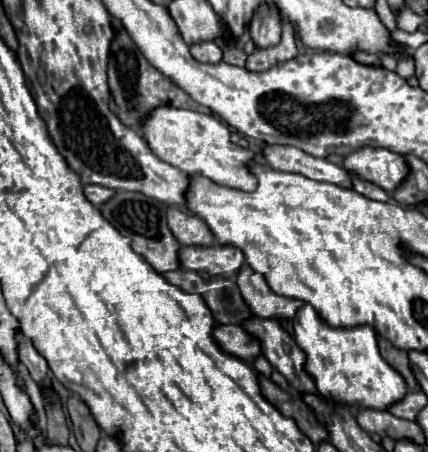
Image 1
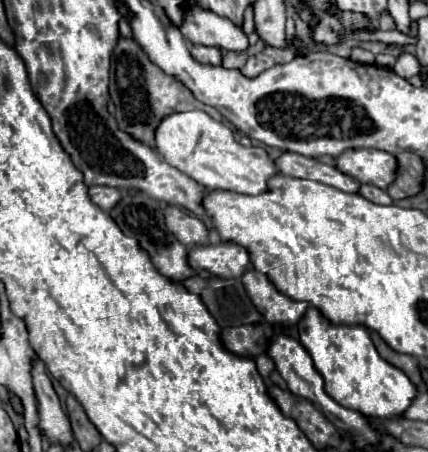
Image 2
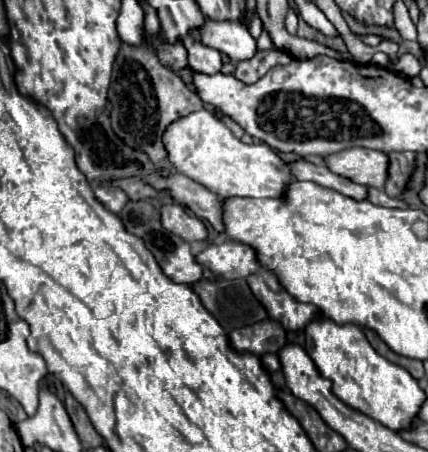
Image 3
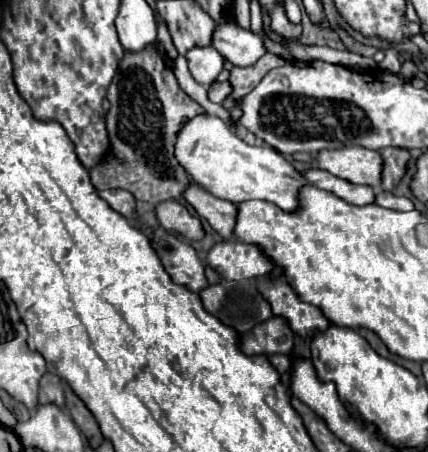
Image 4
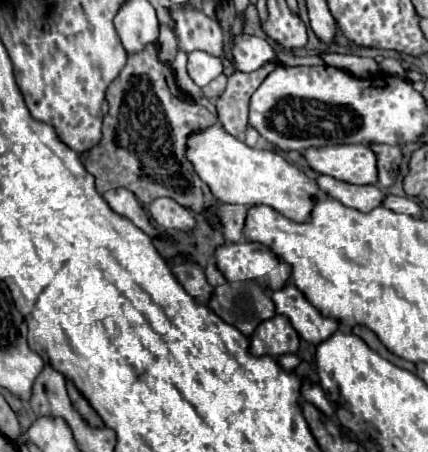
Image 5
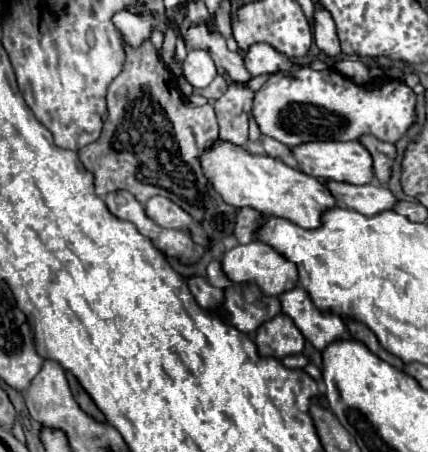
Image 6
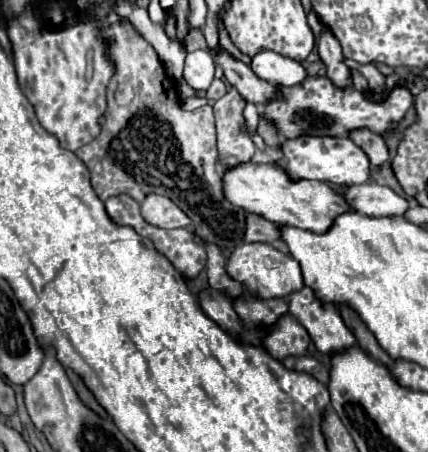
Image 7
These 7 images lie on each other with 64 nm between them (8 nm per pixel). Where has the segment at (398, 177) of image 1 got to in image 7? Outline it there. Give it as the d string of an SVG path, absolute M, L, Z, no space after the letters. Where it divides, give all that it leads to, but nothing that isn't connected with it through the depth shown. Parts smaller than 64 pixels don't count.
M300 136L296 140L284 140L282 154L288 158L286 172L292 176L292 180L308 178L308 180L330 182L336 186L364 184L370 180L370 160L366 152L360 146L356 146L350 138Z

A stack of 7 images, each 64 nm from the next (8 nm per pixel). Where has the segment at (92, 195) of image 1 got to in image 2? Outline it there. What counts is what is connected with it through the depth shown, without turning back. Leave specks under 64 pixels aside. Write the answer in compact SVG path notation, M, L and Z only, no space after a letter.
M90 186L88 196L96 206L100 206L102 210L108 212L116 206L116 200L120 200L120 190L108 188L108 186Z

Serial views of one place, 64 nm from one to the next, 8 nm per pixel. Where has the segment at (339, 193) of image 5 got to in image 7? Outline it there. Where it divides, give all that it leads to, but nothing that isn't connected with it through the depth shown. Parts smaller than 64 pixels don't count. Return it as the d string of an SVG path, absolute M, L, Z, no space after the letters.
M366 182L360 186L348 186L342 194L348 206L354 212L366 216L402 216L404 208L408 208L408 200L398 196L388 186L380 186L376 182Z

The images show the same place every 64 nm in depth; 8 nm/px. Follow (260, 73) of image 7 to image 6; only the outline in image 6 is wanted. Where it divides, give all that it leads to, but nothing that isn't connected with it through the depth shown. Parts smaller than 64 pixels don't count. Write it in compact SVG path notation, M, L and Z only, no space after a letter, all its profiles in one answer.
M256 42L256 44L252 44L252 46L244 52L242 60L244 60L246 70L248 70L252 76L266 74L266 72L268 72L268 74L274 74L274 72L284 72L284 70L290 70L290 68L292 68L290 60L288 60L284 54L276 52L276 50L274 50L270 44L266 44L266 42Z

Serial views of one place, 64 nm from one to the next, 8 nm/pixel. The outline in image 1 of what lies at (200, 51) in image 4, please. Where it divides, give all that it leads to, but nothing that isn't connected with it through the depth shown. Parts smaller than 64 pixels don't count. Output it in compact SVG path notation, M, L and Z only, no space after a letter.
M198 42L190 46L190 54L198 60L198 62L210 62L216 64L222 60L222 48L216 42Z

